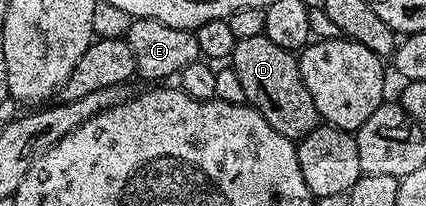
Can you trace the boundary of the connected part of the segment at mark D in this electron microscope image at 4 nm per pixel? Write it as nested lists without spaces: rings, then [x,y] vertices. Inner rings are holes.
[[[267,36],[241,38],[235,41],[235,49],[229,61],[235,67],[235,80],[243,91],[242,99],[255,108],[285,138],[301,141],[305,134],[319,127],[321,117],[317,106],[313,106],[313,94],[305,90],[305,82],[299,73],[299,61],[296,53],[289,48],[269,42]]]

